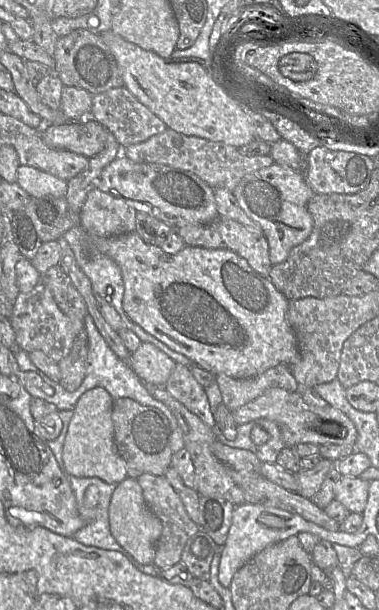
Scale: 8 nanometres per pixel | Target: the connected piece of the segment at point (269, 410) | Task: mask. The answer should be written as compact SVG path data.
M277 387L265 390L254 400L233 411L232 416L237 425L258 419L276 423L287 447L294 447L300 443L354 445L357 439L354 423L340 410L330 405L323 408L310 406L298 392Z

